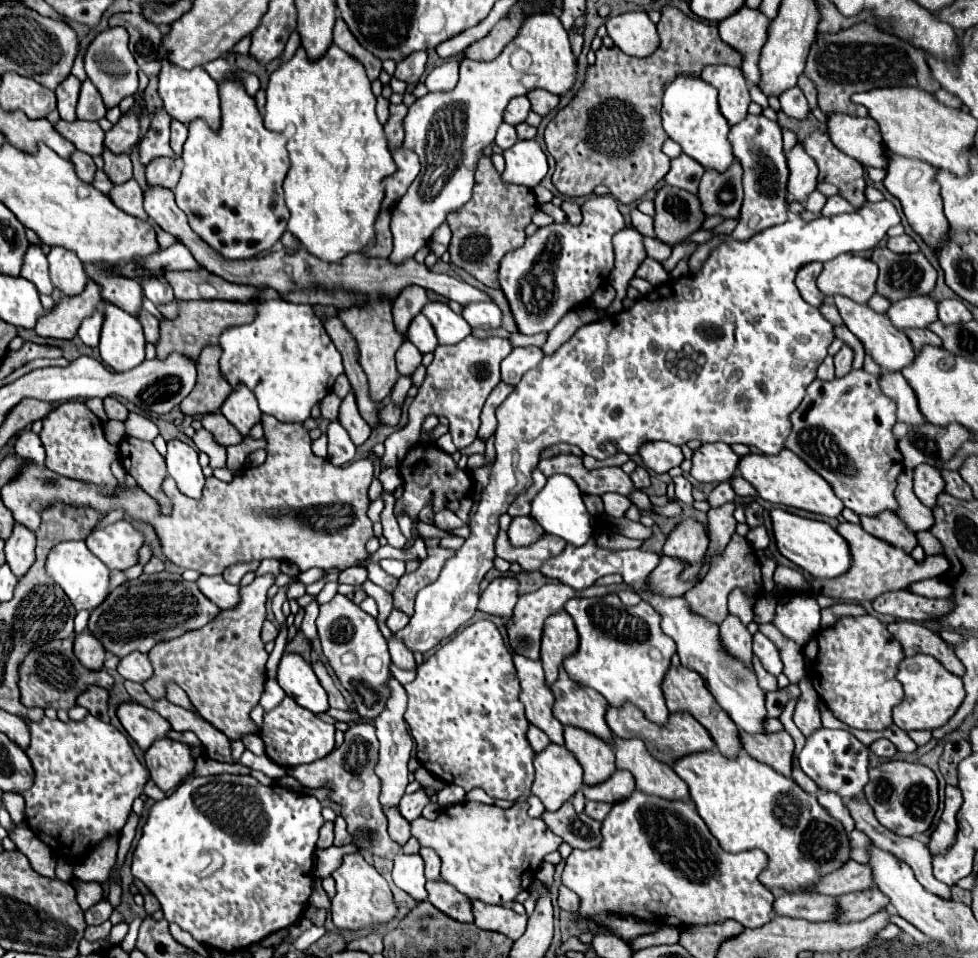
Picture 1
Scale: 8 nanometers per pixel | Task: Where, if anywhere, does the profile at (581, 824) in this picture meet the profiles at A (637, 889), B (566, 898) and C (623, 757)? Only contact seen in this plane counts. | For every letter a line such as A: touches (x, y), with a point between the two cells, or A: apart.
A: touches (592, 846)
B: apart
C: apart

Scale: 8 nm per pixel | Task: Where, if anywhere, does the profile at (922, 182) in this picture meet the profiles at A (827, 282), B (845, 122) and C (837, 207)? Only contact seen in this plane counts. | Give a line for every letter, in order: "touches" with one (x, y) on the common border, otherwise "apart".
A: apart
B: touches (886, 160)
C: apart

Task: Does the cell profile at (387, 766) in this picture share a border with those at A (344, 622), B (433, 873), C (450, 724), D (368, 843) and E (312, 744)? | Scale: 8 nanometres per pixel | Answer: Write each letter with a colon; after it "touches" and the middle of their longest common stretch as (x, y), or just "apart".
A: touches (386, 696)
B: apart
C: touches (405, 719)
D: touches (377, 764)
E: apart

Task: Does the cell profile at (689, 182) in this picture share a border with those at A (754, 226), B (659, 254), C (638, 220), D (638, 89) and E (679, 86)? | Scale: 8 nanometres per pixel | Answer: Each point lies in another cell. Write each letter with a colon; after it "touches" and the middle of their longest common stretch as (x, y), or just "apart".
A: apart
B: apart
C: apart
D: touches (668, 169)
E: touches (695, 160)

